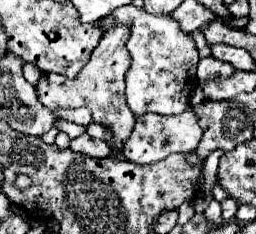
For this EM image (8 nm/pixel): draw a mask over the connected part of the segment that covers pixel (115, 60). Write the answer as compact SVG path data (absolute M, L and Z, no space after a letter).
M118 24L104 34L92 58L88 60L88 64L82 68L82 72L76 78L70 80L60 74L42 74L36 84L38 100L52 112L56 108L80 108L80 106L90 108L94 122L100 122L112 128L114 142L118 148L122 148L124 140L130 136L130 130L136 122L136 116L128 108L126 96L124 96L124 74L130 68L130 54L126 50L128 38L130 38L128 26Z

